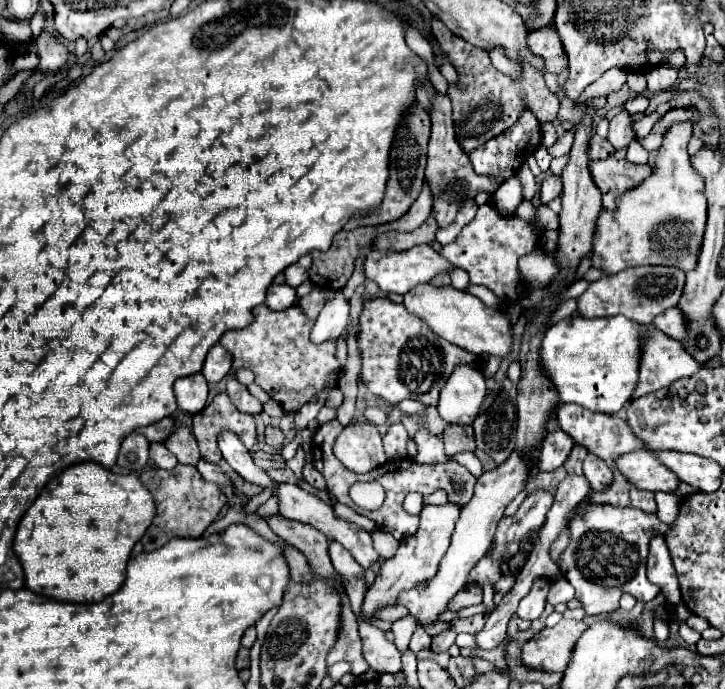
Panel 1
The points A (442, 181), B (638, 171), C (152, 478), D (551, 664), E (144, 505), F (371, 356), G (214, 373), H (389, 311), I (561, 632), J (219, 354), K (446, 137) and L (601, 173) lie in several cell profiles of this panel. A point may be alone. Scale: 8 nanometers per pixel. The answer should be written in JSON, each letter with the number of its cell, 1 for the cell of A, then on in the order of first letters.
{"A":1,"B":2,"C":3,"D":4,"E":5,"F":6,"G":7,"H":6,"I":4,"J":7,"K":1,"L":2}

